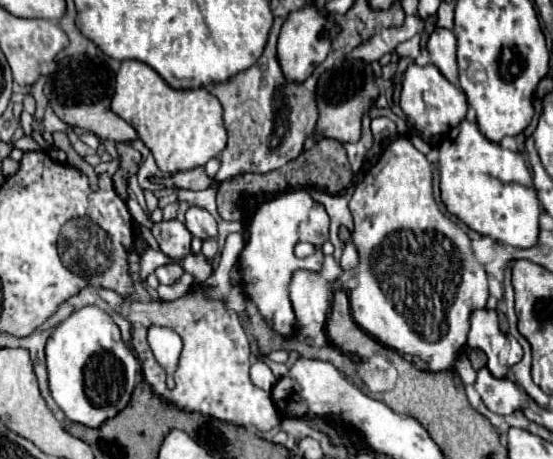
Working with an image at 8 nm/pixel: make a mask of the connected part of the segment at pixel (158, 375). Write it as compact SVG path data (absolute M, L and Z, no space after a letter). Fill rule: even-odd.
M191 288L183 298L173 302L133 302L129 310L129 322L131 344L143 366L143 376L149 382L151 390L165 402L185 412L199 412L233 426L255 428L259 432L267 432L279 426L281 416L271 400L271 394L253 386L253 382L249 380L251 350L235 310L229 310L219 300L207 300L201 288ZM153 324L173 328L183 338L181 362L175 370L175 390L169 390L165 386L165 370L157 364L145 340L147 330Z

